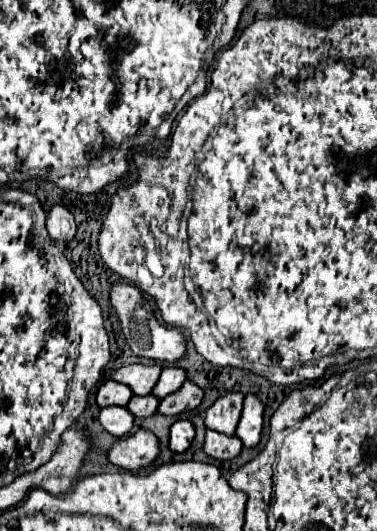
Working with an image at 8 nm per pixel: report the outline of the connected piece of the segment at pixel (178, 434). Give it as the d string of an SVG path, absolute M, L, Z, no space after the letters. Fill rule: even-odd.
M180 419L172 425L170 429L170 449L176 451L176 453L182 453L190 447L192 439L194 439L194 425L186 419Z

